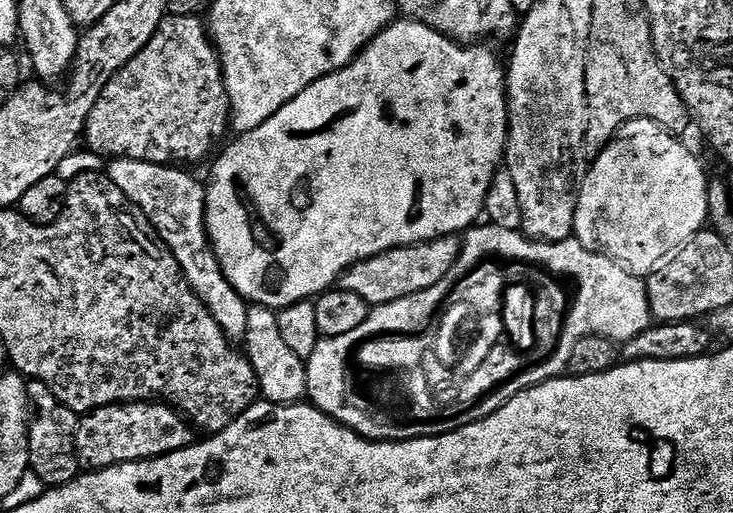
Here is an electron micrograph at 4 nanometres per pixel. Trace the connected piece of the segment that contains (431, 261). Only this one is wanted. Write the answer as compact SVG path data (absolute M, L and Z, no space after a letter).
M454 235L427 240L421 244L391 248L382 254L371 256L369 260L360 260L348 269L342 277L342 286L358 294L358 298L362 298L370 306L389 304L396 302L398 298L410 298L410 294L418 294L430 290L430 286L438 286L438 282L458 262L461 243L461 237Z

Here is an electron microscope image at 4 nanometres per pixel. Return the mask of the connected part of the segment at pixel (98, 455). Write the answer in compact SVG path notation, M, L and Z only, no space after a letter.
M134 400L127 404L111 404L110 406L102 406L96 408L92 412L83 413L79 417L76 425L76 452L80 455L81 465L87 466L89 469L109 468L115 464L125 464L126 462L134 462L135 460L153 460L155 456L165 456L167 452L177 452L183 448L189 448L192 444L197 443L198 432L195 427L177 409L173 408L167 402L153 402L151 400Z

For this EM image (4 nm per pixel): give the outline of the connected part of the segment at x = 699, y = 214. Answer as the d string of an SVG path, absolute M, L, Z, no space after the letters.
M630 120L621 128L624 129L621 130L620 137L609 148L602 149L600 157L593 164L591 161L584 178L584 183L580 185L580 197L578 198L576 217L574 218L574 236L576 239L583 241L585 245L595 246L601 253L608 256L609 259L616 261L618 264L623 265L633 275L644 278L647 277L649 272L653 272L659 264L663 264L687 240L694 239L705 225L707 225L704 223L707 222L708 216L710 217L710 209L708 206L710 176L704 173L704 168L700 165L699 158L680 141L683 139L677 138L668 129L660 127L659 124L655 124L653 120Z

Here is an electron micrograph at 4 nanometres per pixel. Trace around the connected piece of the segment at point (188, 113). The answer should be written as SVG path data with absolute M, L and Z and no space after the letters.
M167 15L164 21L158 26L154 38L146 42L141 52L130 60L125 68L118 70L112 81L102 89L95 97L94 107L88 113L88 119L84 121L83 143L87 151L97 157L108 156L107 158L123 158L125 160L145 160L151 164L175 165L176 160L204 160L208 155L213 155L212 147L230 132L230 109L228 107L228 95L224 85L224 71L220 68L220 55L216 53L216 45L206 27L205 21L200 16L174 16Z

